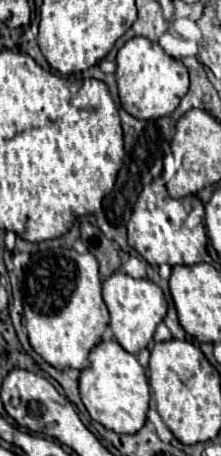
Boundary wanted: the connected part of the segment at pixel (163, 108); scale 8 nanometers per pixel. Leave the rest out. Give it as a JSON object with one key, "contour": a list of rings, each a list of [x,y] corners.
{"contour":[[[132,37],[116,55],[116,81],[120,103],[136,119],[158,119],[170,115],[188,91],[188,71],[182,61],[164,53],[146,37]]]}

